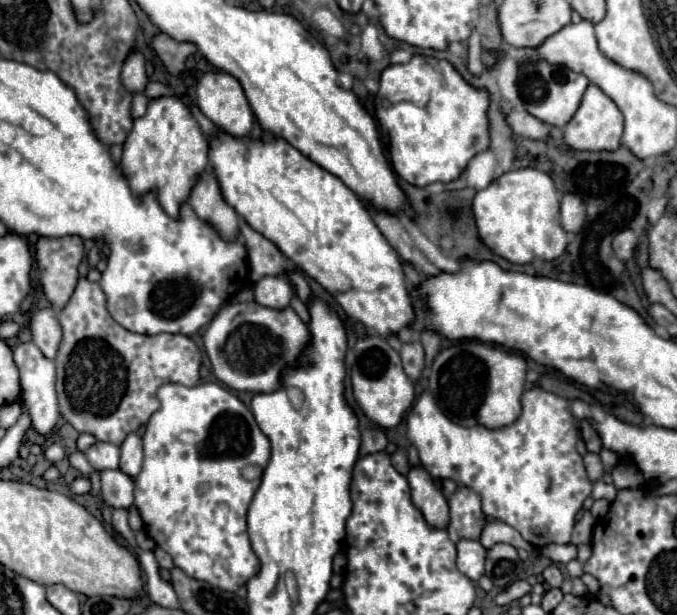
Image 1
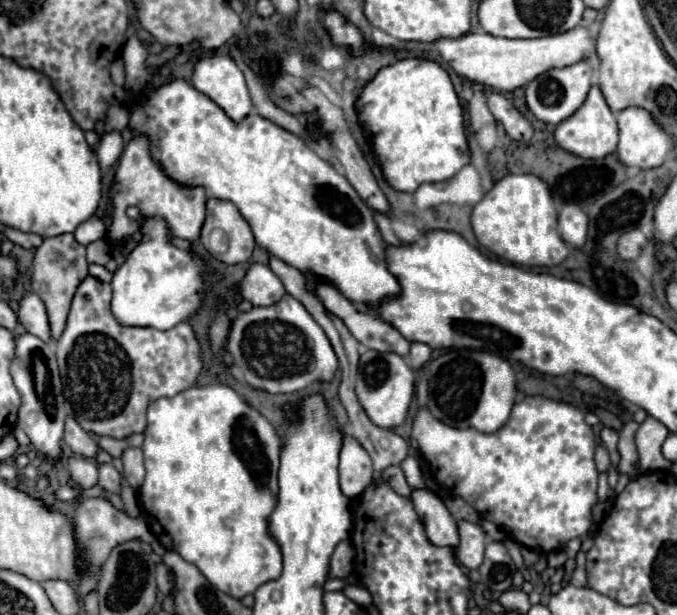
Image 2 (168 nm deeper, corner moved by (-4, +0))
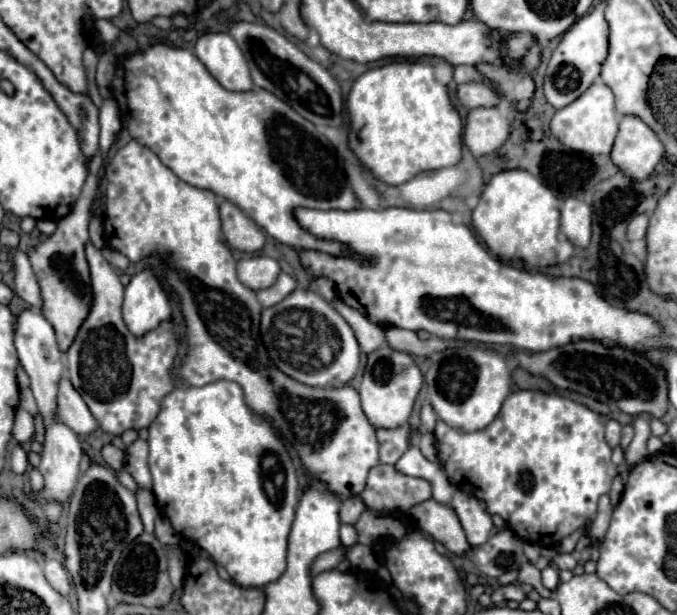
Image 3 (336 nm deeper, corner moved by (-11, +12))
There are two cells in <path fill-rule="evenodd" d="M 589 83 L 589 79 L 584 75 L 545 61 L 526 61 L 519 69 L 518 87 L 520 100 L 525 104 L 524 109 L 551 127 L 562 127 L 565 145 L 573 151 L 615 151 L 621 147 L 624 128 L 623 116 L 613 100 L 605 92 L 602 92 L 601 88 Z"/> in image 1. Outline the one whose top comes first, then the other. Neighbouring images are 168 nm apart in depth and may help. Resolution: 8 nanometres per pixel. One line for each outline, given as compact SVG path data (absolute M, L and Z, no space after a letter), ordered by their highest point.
M526 61L519 69L518 87L524 109L551 127L565 127L568 124L579 109L589 83L584 75L545 61Z
M589 84L583 93L579 109L568 124L562 127L563 140L565 145L573 151L615 151L621 147L623 128L623 116L613 100L605 92L602 92L601 88L595 84Z

